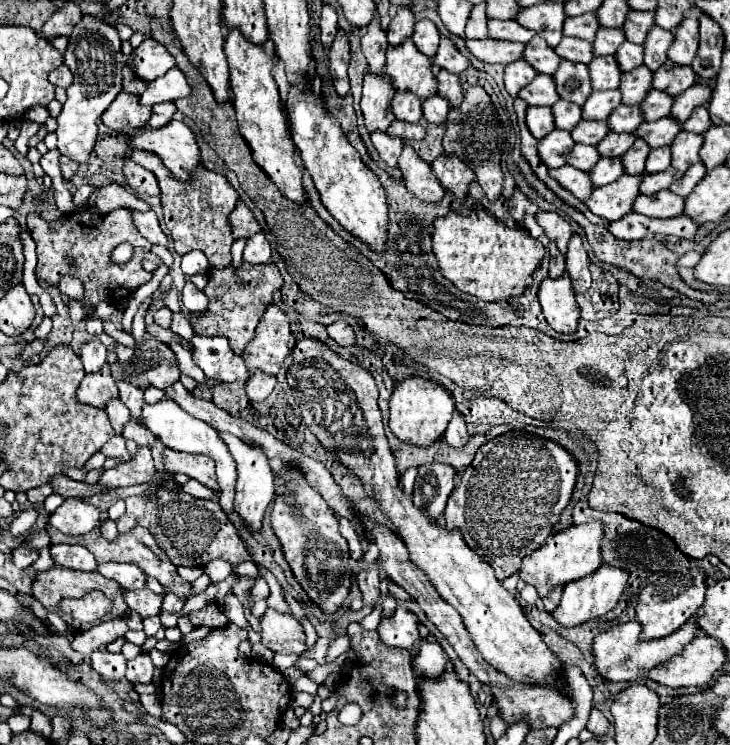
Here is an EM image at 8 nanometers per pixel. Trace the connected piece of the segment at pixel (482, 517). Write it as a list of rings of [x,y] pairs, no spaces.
[[[524,431],[504,433],[486,445],[482,445],[472,461],[472,465],[460,475],[460,485],[452,491],[448,499],[444,521],[446,529],[458,529],[470,549],[474,549],[484,561],[492,565],[498,581],[514,575],[520,569],[520,561],[542,547],[548,537],[550,527],[560,519],[562,509],[568,505],[574,491],[574,481],[578,473],[578,463],[560,445],[532,437]]]

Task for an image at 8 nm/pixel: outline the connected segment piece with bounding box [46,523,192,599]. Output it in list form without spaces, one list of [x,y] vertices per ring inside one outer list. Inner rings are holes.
[[[46,523],[46,531],[50,535],[50,543],[56,545],[56,543],[80,543],[84,545],[98,563],[108,563],[108,561],[114,561],[114,563],[132,563],[132,565],[138,565],[146,575],[150,577],[156,577],[160,581],[162,587],[166,587],[166,591],[172,591],[172,593],[178,593],[180,597],[190,597],[192,595],[192,587],[188,581],[184,581],[178,573],[176,573],[176,567],[168,561],[166,553],[156,545],[156,541],[152,541],[152,533],[148,533],[148,529],[140,529],[140,527],[134,527],[132,531],[128,533],[120,533],[114,541],[108,541],[100,535],[98,529],[92,529],[90,533],[86,535],[64,535],[56,529],[52,529],[48,523]]]

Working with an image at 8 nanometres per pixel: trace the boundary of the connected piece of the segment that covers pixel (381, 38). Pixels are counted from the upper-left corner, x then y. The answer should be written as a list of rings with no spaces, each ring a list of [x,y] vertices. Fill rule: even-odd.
[[[376,17],[366,27],[366,35],[362,35],[360,45],[368,61],[368,71],[372,75],[380,75],[384,71],[384,55],[388,49],[388,41],[386,41],[386,31],[380,29],[380,21],[376,21]]]

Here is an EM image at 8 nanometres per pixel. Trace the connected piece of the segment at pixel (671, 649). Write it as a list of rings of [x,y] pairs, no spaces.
[[[628,621],[622,625],[614,625],[604,633],[598,633],[592,639],[592,655],[594,655],[594,665],[596,671],[602,679],[606,681],[636,681],[640,679],[640,669],[650,669],[652,665],[660,665],[660,661],[668,661],[668,657],[680,653],[680,649],[692,641],[696,633],[696,621],[688,621],[682,625],[676,633],[656,639],[656,641],[640,641],[640,623],[638,621]]]

